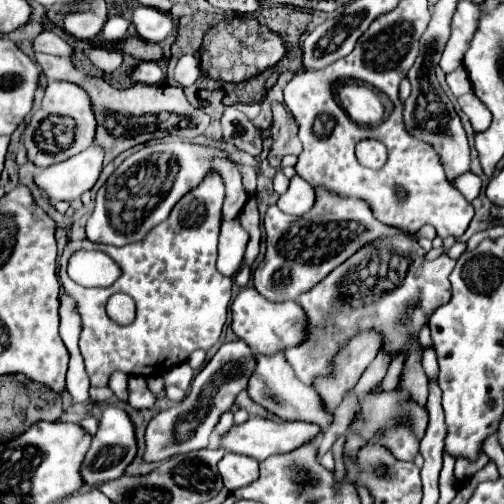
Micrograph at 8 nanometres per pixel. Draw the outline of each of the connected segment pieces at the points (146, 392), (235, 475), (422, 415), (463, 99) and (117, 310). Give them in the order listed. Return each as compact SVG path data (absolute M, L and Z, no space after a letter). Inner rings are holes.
M130 376L130 380L128 380L128 392L130 392L128 404L132 408L136 408L136 410L148 410L156 402L154 392L148 388L146 378L142 378L142 376Z
M226 452L224 458L218 462L218 470L222 474L224 486L232 492L242 486L248 486L258 476L258 462L248 456L230 454Z
M396 386L390 392L374 388L362 398L360 410L348 432L370 442L372 436L376 436L376 428L388 428L388 424L396 424L400 416L408 416L408 420L412 420L412 428L416 428L416 436L422 440L428 428L426 408L410 400L410 394L402 386Z
M472 92L460 96L458 104L460 104L462 112L470 118L470 122L472 122L472 126L474 126L476 132L488 130L488 126L492 122L492 114L490 114L490 110Z
M114 294L108 300L108 316L118 324L130 324L134 320L134 300L126 294Z

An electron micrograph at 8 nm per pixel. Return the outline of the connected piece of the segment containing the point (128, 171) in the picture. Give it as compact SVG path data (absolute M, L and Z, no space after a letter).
M184 140L162 142L156 146L146 146L126 158L98 190L94 212L86 224L88 240L112 246L124 246L142 240L150 228L160 224L170 214L182 196L186 196L192 188L196 188L196 184L200 184L200 180L204 180L208 172L220 174L226 186L222 220L234 220L242 212L248 198L242 186L238 164L228 158L228 152L216 146L190 144Z

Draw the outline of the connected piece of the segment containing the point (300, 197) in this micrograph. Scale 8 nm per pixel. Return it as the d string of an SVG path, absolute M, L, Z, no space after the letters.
M296 174L290 180L286 194L280 196L276 206L290 216L302 216L312 208L312 204L314 204L314 188Z

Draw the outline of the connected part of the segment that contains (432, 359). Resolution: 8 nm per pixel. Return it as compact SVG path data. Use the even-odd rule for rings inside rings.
M422 346L422 366L424 366L424 372L428 378L436 376L438 374L438 362L436 362L436 352L432 348L426 348Z

